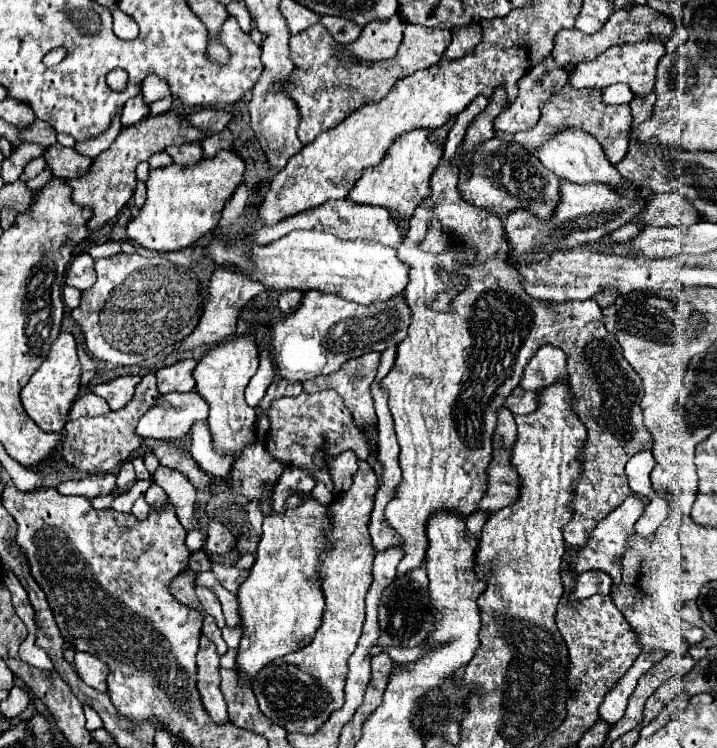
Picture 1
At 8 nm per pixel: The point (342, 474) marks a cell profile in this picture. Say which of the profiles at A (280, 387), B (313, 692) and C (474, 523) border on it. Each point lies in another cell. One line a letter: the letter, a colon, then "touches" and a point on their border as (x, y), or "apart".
A: apart
B: touches (351, 483)
C: apart

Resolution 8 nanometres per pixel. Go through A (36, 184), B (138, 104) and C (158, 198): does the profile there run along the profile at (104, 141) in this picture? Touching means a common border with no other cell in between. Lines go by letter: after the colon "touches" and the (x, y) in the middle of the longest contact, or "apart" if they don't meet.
A: apart
B: touches (120, 119)
C: apart

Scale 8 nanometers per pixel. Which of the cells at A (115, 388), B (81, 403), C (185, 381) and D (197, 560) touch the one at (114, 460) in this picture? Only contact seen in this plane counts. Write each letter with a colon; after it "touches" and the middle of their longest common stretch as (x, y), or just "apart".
A: touches (132, 398)
B: touches (89, 416)
C: touches (156, 382)
D: apart

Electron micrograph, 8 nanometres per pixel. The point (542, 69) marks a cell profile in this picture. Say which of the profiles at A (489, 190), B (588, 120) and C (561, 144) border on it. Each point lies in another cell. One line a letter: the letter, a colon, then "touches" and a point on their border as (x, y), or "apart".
A: touches (504, 133)
B: touches (540, 108)
C: apart

